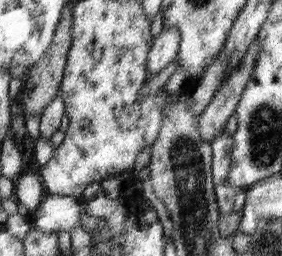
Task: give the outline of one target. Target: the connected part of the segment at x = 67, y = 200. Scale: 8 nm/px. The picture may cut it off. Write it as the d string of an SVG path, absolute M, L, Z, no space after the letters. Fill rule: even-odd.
M48 195L30 214L33 227L42 233L70 233L81 225L80 200L65 195Z

